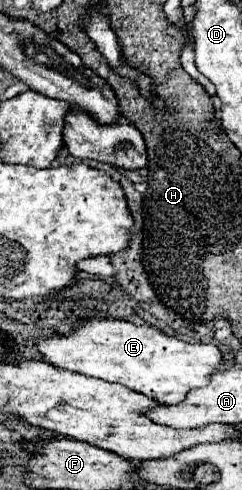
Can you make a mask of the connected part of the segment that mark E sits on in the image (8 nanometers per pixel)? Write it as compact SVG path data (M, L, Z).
M115 318L79 320L69 334L39 338L37 350L55 368L107 382L119 382L161 404L177 404L189 390L207 386L211 374L223 364L223 356L215 344L183 342L159 332L153 326L135 326L127 320Z

